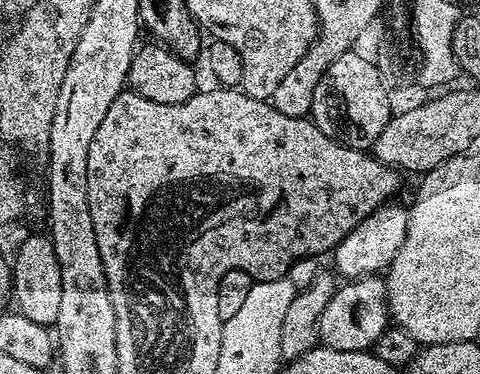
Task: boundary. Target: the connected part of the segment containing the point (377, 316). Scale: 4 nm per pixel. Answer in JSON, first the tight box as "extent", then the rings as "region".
{"extent":[317,275,390,352],"region":[[[380,275],[362,276],[359,280],[350,280],[342,283],[337,293],[323,306],[323,315],[319,318],[319,330],[317,335],[320,343],[331,350],[343,350],[344,352],[368,352],[373,343],[383,334],[383,330],[390,327],[389,304],[385,301],[385,281]]]}

